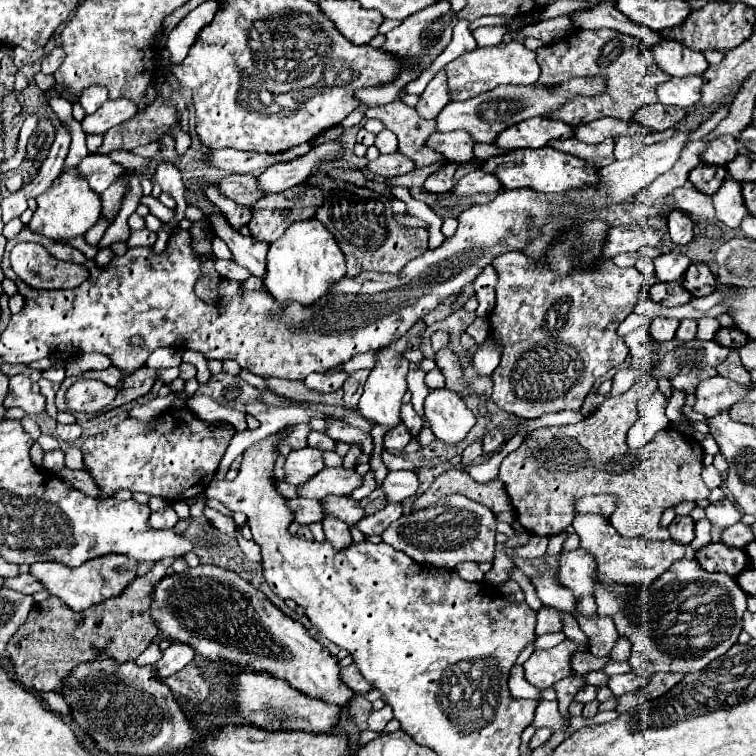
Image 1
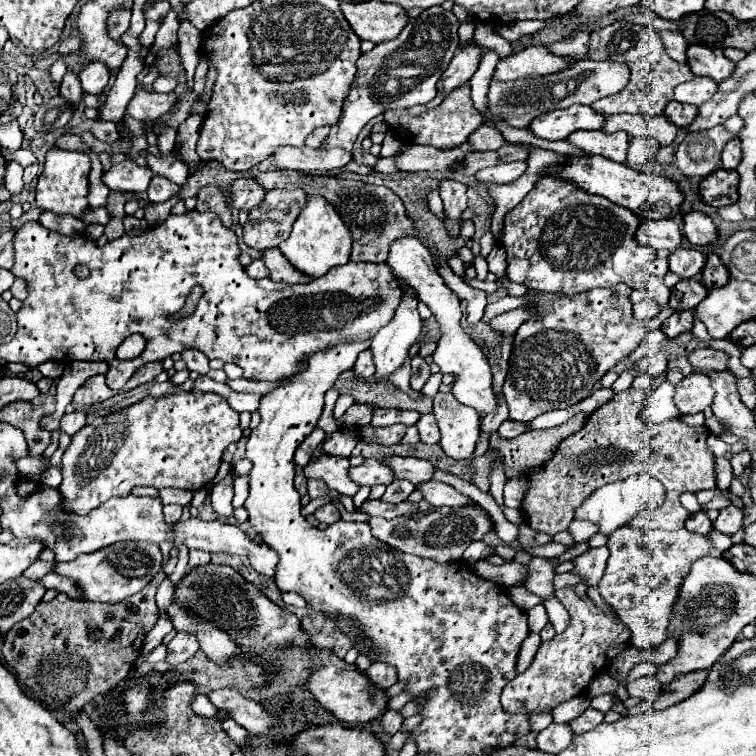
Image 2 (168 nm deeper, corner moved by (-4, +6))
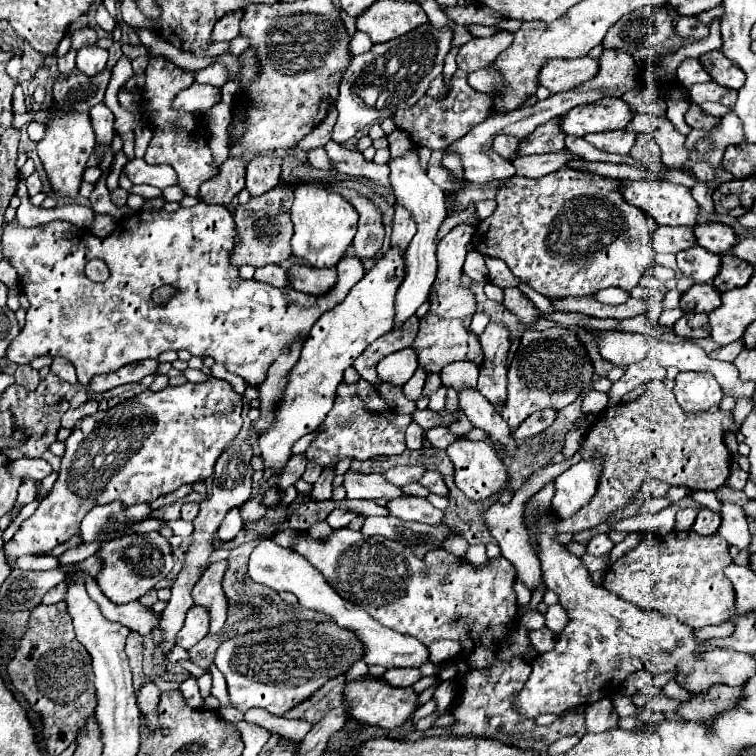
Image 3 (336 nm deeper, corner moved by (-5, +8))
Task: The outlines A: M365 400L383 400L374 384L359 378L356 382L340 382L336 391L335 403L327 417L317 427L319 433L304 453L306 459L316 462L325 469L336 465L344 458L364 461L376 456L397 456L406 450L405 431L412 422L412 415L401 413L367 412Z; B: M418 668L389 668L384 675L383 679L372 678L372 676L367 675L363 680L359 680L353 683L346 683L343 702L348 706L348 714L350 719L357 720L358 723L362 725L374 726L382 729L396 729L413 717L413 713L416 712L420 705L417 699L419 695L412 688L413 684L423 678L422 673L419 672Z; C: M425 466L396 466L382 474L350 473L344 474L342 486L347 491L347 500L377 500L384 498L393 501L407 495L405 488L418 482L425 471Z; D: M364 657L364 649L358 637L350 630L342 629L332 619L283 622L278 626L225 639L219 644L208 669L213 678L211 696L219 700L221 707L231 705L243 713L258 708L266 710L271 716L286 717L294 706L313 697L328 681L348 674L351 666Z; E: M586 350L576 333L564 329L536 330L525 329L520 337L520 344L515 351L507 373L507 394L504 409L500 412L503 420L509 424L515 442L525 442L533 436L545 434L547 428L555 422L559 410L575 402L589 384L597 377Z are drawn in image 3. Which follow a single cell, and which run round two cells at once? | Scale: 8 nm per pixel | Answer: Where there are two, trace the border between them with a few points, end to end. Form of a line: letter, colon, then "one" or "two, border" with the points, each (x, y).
A: one
B: two, border (383, 679), (390, 685), (411, 686)
C: two, border (381, 475), (393, 483), (404, 488)
D: two, border (213, 662), (226, 682), (226, 691), (230, 704)
E: two, border (558, 410), (553, 407), (547, 407), (531, 413), (512, 431)

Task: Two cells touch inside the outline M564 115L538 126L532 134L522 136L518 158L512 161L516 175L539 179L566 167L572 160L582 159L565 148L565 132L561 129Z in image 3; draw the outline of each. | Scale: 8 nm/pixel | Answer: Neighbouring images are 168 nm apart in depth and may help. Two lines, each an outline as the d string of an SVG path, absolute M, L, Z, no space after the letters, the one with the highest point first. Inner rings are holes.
M564 115L552 118L550 122L538 126L532 134L522 136L518 155L549 154L563 150L566 137L565 132L561 129L563 117Z
M567 148L549 154L518 156L512 161L516 175L524 178L539 179L547 174L566 167L572 160L582 159Z

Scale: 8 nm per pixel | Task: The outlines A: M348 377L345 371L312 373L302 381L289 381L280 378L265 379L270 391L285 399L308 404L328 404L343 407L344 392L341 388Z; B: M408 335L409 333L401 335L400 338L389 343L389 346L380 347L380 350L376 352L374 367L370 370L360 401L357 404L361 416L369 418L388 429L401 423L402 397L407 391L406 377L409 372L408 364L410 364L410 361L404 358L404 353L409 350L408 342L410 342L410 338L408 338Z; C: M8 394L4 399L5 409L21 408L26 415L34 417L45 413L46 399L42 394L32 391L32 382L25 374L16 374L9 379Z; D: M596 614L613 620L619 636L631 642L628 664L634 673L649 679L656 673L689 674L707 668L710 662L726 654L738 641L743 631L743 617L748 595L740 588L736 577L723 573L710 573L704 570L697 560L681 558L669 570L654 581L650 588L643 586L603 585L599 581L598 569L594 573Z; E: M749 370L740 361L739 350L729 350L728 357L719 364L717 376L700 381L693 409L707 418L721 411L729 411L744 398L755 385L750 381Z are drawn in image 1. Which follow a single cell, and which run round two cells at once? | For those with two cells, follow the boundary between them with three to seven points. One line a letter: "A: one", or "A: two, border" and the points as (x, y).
A: two, border (303, 381), (307, 387), (318, 391), (326, 392), (340, 388)
B: one
C: one
D: one
E: two, border (717, 375), (729, 377), (737, 383), (744, 385), (751, 383)

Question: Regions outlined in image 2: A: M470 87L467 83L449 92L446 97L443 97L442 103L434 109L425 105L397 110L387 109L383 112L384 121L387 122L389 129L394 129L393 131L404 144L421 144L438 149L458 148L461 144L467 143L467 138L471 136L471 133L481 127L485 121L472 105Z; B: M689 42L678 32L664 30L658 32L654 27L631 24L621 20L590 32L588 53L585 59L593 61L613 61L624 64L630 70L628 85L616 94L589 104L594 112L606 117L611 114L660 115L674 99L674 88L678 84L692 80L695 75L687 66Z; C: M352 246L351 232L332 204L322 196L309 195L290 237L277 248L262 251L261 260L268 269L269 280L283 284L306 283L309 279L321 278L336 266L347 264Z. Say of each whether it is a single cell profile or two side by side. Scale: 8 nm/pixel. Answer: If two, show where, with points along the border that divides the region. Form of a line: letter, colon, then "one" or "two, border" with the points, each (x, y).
A: one
B: two, border (659, 32), (658, 35), (662, 40), (664, 50), (677, 61), (686, 63)
C: two, border (279, 247), (278, 249), (285, 259), (297, 271), (301, 271), (309, 278)

